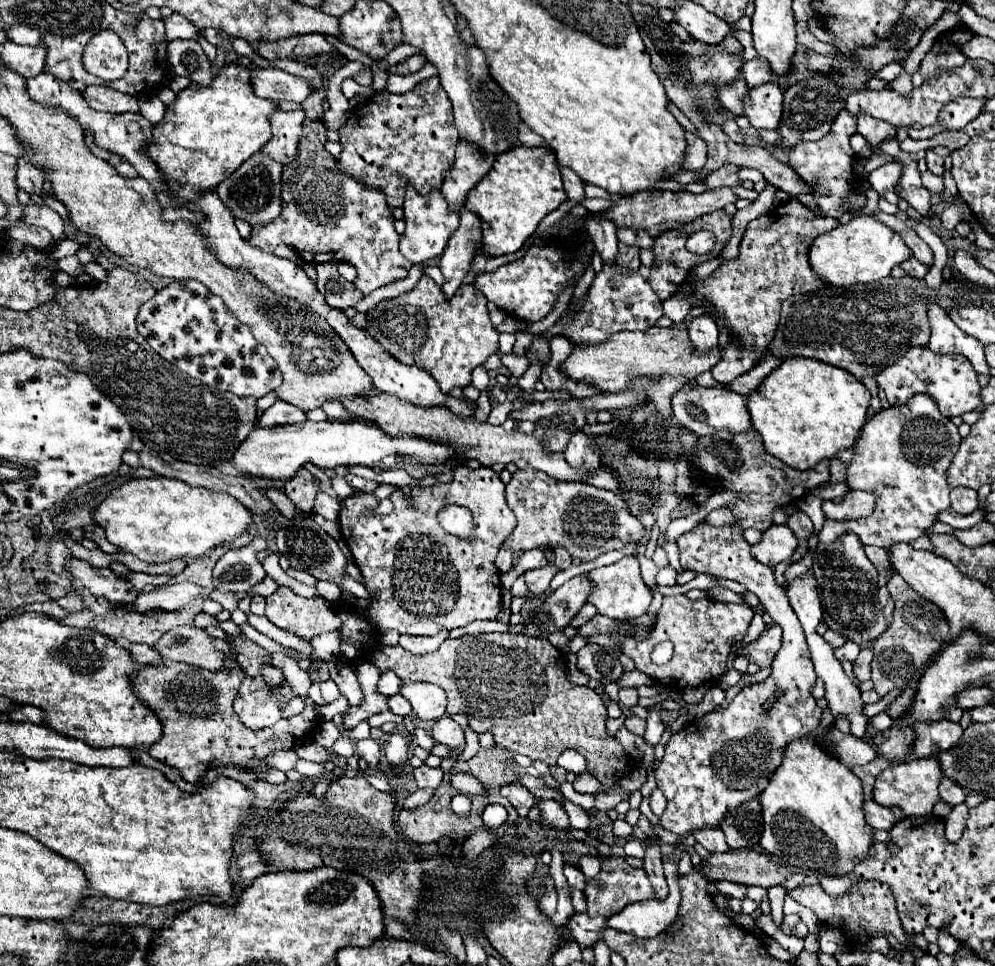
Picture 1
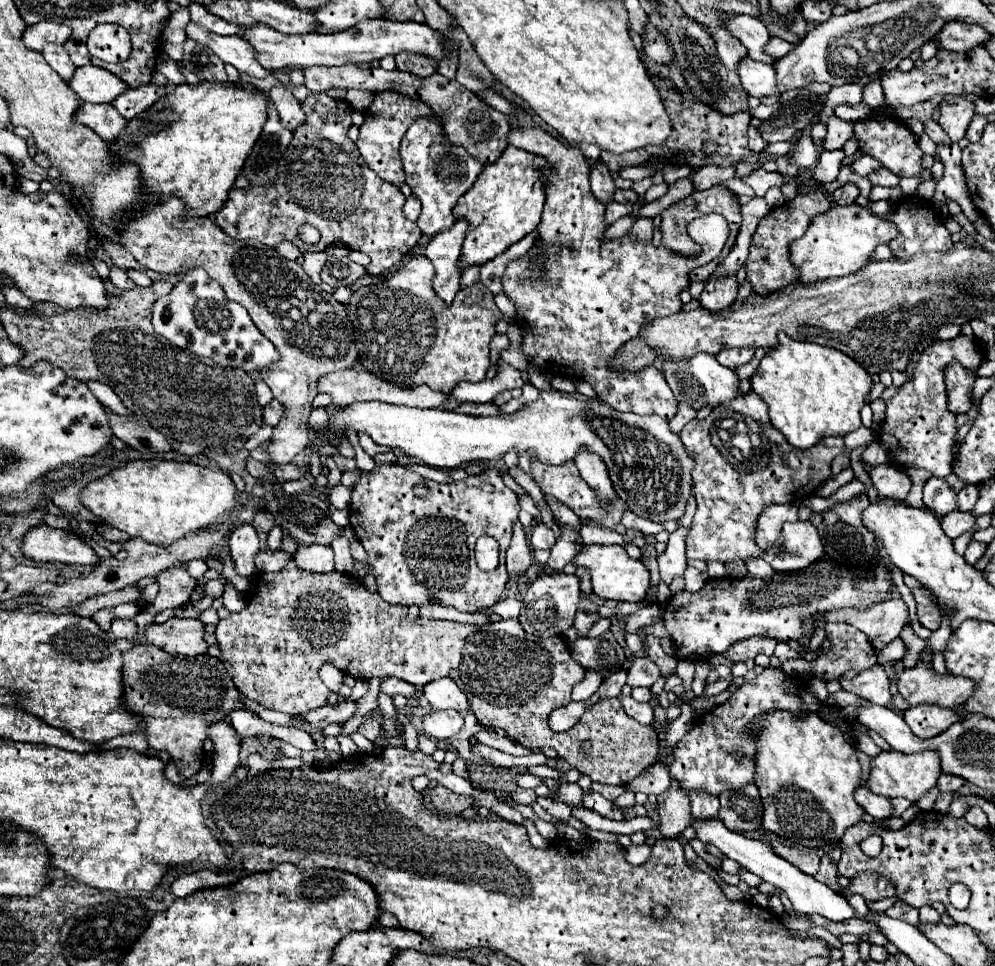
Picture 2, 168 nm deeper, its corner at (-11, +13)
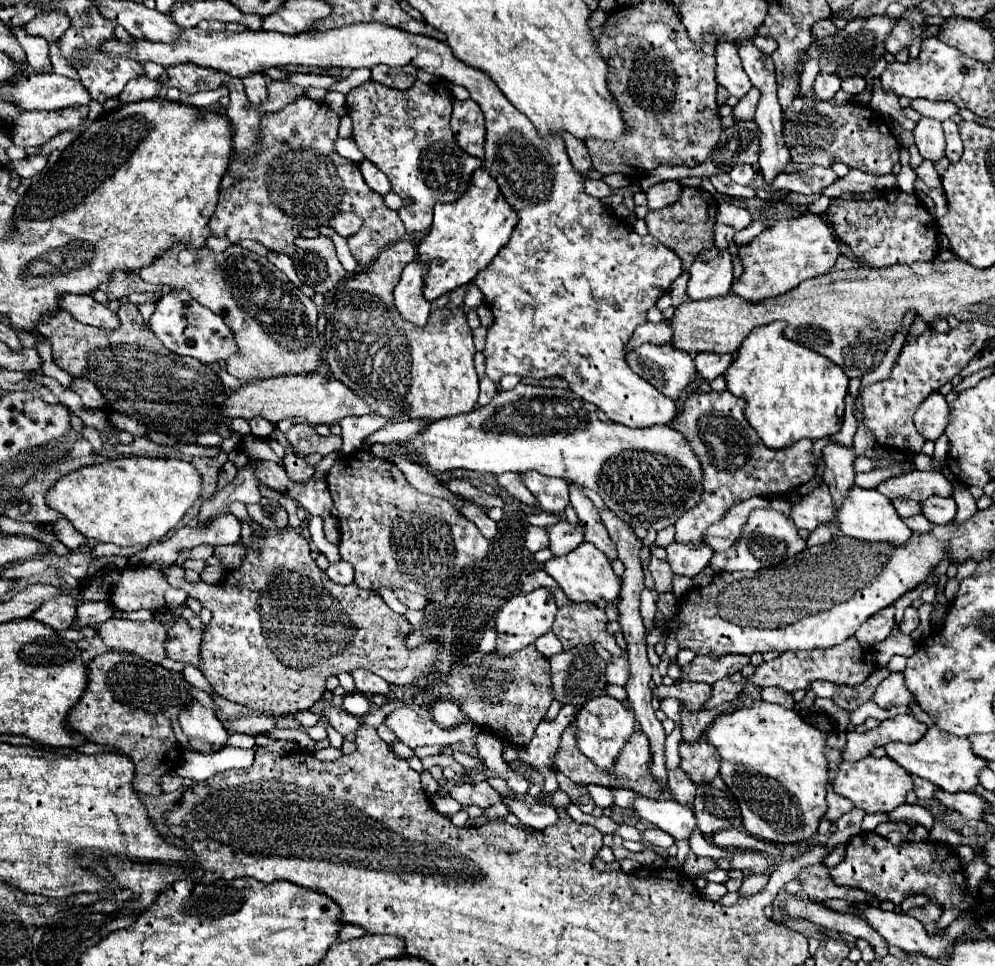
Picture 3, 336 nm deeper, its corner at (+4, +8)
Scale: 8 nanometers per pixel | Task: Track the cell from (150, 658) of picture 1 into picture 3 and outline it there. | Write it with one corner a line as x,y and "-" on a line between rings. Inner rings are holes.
97,601
97,603
81,603
77,605
77,617
81,625
93,625
107,621
113,615
111,601

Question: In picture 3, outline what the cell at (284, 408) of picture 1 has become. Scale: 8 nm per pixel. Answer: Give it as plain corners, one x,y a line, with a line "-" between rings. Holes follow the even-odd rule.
263,417
251,419
249,425
251,425
251,433
253,433
255,437
259,437
259,439
267,439
267,437
273,433
273,429
275,429
275,425
269,423
269,421
265,421

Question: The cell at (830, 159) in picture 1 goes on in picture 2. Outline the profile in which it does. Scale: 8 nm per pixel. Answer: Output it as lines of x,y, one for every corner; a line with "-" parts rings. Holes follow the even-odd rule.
846,84
846,86
838,86
838,88
832,88
828,94
826,94
826,108
820,116
820,122
822,124
828,124
828,118
834,118
834,108
838,104
846,104
846,106
854,106
854,104
860,104
862,102
862,88
858,84

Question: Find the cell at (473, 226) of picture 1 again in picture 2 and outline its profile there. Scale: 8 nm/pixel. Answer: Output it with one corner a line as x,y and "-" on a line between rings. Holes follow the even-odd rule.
464,218
456,220
456,224
448,232
440,232
440,236
434,236
424,250
424,256
430,258
436,268
434,290
446,304
452,304
456,292
460,290
462,270
458,268
458,260
468,226
470,224

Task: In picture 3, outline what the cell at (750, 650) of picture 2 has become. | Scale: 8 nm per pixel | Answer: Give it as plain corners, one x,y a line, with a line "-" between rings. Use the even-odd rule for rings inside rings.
699,655
689,665
681,667
679,681
703,681
713,685
723,677
731,677
733,673
739,673
747,663
749,663
749,657
745,655
725,655
717,659

